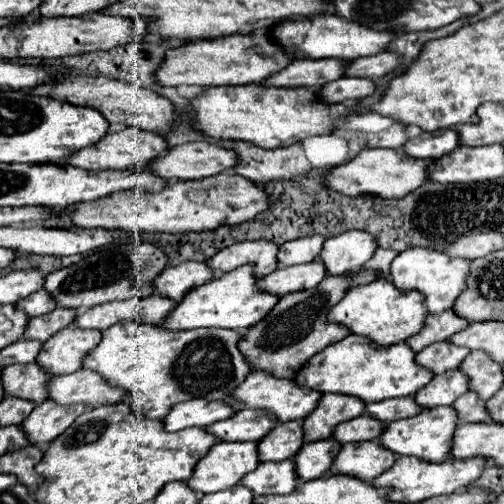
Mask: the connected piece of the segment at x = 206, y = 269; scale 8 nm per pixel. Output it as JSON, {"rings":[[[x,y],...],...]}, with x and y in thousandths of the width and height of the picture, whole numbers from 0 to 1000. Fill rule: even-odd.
{"rings":[[[361,520],[333,528],[313,556],[306,556],[310,579],[357,599],[381,571],[393,571],[421,556],[425,536],[409,520]]]}

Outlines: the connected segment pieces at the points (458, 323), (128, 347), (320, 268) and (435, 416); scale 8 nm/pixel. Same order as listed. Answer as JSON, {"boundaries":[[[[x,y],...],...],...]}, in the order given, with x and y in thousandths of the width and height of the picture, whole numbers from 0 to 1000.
{"boundaries":[[[[897,611],[893,615],[881,615],[873,623],[853,623],[845,627],[845,643],[841,651],[825,663],[825,667],[813,667],[813,675],[806,675],[806,683],[833,698],[837,690],[861,683],[861,679],[873,679],[873,675],[889,675],[893,667],[901,667],[905,659],[913,659],[917,651],[929,647],[929,635],[909,627]]],[[[246,639],[206,655],[202,679],[175,702],[167,730],[198,738],[222,766],[258,774],[250,798],[282,825],[325,833],[353,798],[381,790],[437,794],[484,758],[500,730],[472,694],[476,675],[472,655],[389,651],[353,659],[310,643]]],[[[619,516],[611,524],[583,524],[583,528],[556,528],[548,540],[520,552],[516,575],[540,579],[548,587],[563,587],[591,575],[627,571],[647,548],[647,528],[635,516]]],[[[897,806],[849,810],[829,825],[786,833],[786,837],[770,841],[750,873],[754,873],[758,885],[778,893],[782,901],[829,905],[829,909],[849,913],[849,917],[881,917],[893,905],[905,845],[909,845],[909,821],[905,821],[905,813]]]]}

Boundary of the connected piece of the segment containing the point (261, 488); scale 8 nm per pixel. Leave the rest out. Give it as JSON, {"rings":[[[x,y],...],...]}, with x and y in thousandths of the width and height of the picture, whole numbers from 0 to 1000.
{"rings":[[[583,913],[516,917],[508,937],[484,944],[484,964],[504,980],[571,980],[587,968],[587,952]]]}

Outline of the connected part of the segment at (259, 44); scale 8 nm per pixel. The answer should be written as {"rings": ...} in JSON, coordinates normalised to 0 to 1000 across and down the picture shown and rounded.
{"rings":[[[516,60],[508,67],[484,71],[444,71],[421,79],[389,79],[353,95],[329,99],[325,119],[306,143],[306,163],[317,171],[476,171],[476,167],[512,167],[528,159],[536,147],[567,135],[575,115],[548,91],[532,60]]]}

